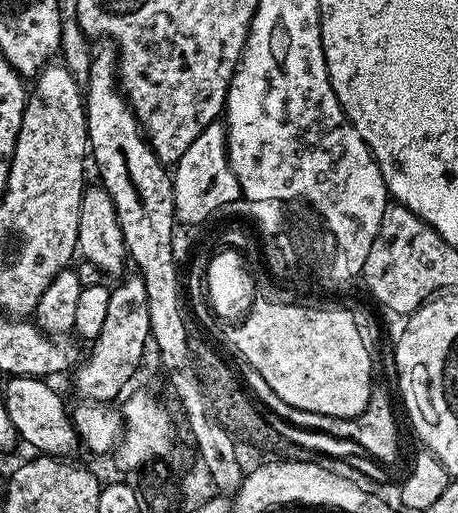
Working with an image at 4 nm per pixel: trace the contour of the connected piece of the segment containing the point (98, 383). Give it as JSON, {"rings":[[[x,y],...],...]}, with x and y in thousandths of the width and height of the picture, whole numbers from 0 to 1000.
{"rings":[[[303,536],[282,538],[266,538],[240,561],[234,624],[225,628],[225,645],[216,645],[216,653],[201,667],[203,682],[197,684],[194,698],[188,704],[183,698],[166,713],[170,776],[190,782],[253,784],[275,764],[273,749],[297,731],[299,717],[317,696],[317,678],[328,678],[334,639],[317,546]]]}

